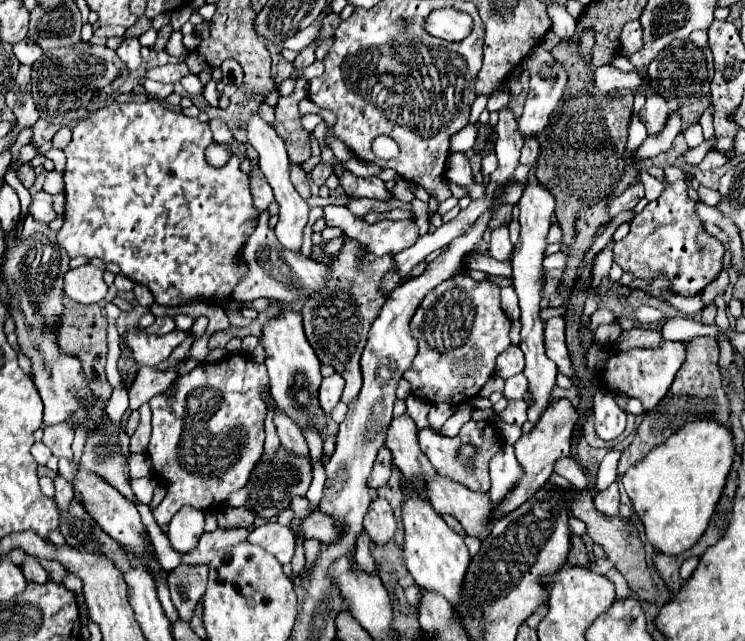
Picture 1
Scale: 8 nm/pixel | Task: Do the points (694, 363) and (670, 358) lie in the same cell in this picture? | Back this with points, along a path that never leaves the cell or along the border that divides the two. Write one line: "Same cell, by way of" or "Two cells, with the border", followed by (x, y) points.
Two cells, with the border (645, 412), (653, 410), (671, 387), (679, 368), (683, 365), (684, 357), (686, 357), (686, 341)

